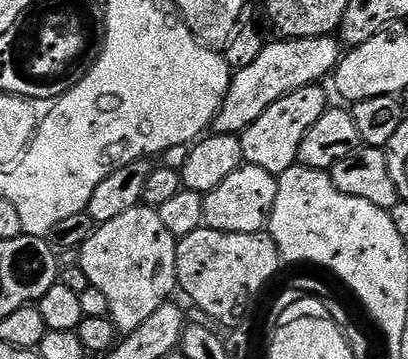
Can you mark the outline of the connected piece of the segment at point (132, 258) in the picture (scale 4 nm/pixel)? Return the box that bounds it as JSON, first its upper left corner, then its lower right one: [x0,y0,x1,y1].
[79,204,177,331]

